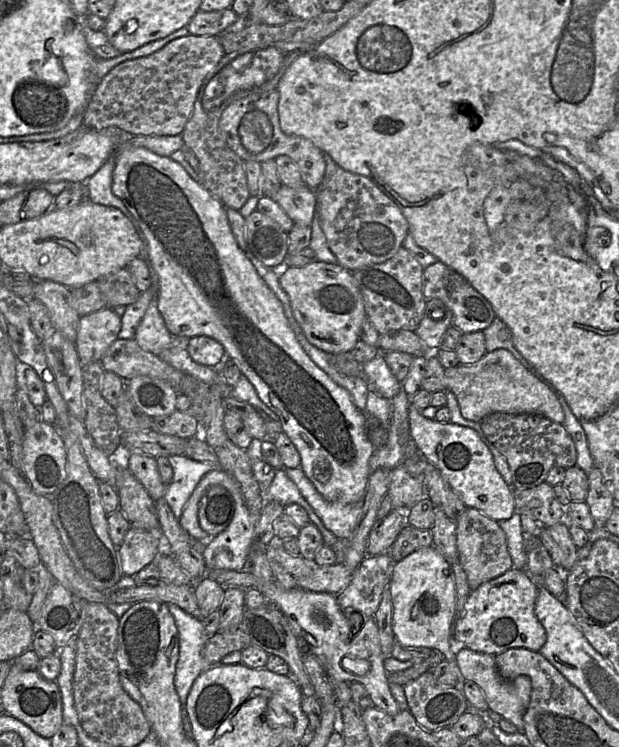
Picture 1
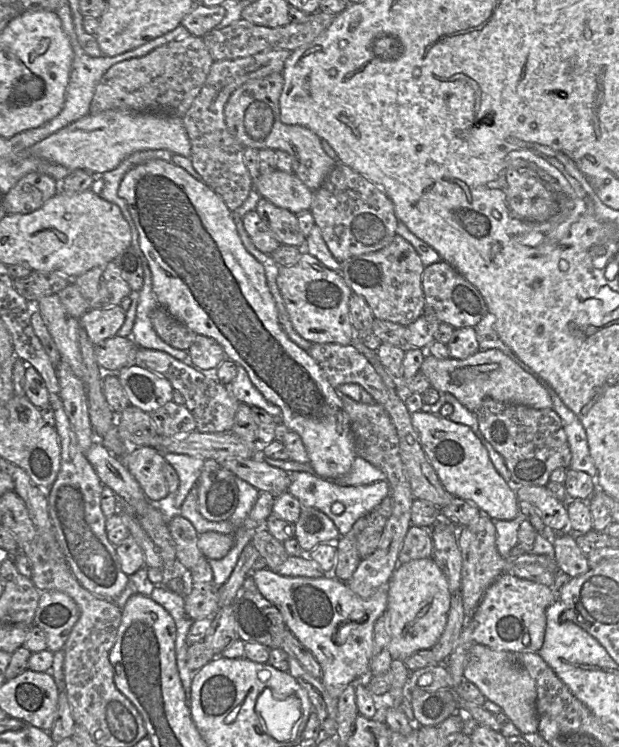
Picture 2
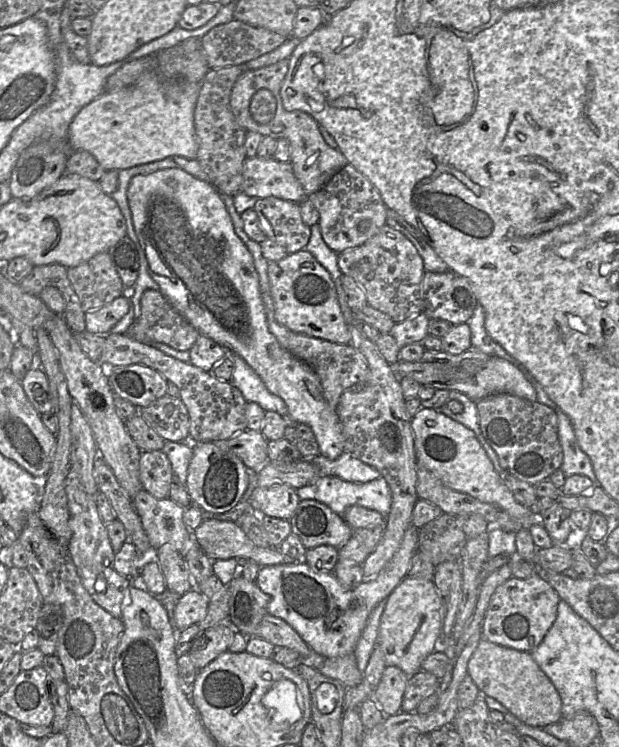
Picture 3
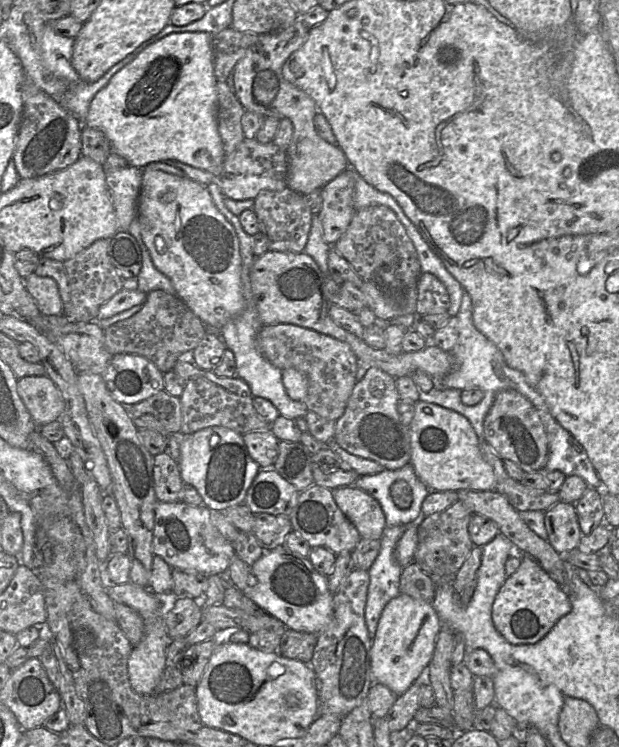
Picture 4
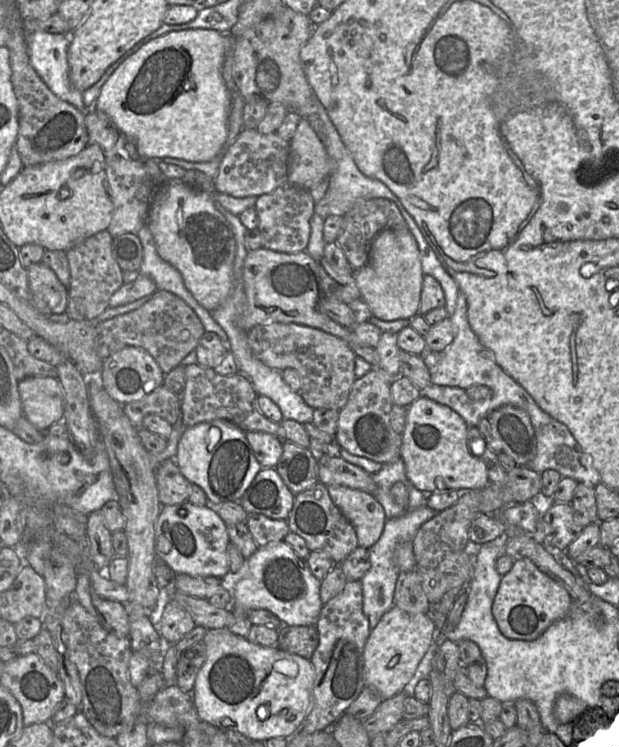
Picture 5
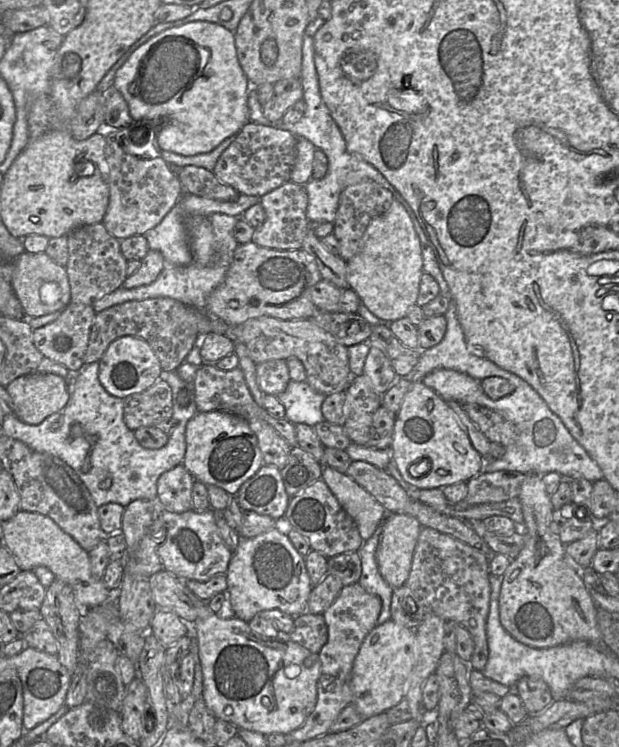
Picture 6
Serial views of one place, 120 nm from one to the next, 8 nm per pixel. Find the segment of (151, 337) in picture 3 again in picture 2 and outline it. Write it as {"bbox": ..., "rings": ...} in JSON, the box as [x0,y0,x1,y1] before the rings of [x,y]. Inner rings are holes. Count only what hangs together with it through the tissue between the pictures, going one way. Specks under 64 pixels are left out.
{"bbox":[150,306,197,350],"rings":[[[162,306],[153,309],[150,319],[159,337],[174,348],[188,350],[197,335]]]}

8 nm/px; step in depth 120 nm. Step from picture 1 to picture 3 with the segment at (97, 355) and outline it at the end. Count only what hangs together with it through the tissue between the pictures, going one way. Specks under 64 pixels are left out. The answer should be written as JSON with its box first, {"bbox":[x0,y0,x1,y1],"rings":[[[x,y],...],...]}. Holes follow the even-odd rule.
{"bbox":[86,295,130,334],"rings":[[[121,295],[99,309],[86,312],[86,331],[94,334],[109,334],[111,329],[128,313],[130,307],[130,299]]]}

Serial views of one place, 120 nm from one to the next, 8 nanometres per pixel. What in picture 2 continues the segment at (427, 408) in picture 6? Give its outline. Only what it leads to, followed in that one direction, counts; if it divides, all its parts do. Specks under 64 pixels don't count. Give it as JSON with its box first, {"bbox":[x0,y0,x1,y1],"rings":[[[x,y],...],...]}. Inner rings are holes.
{"bbox":[411,410,519,520],"rings":[[[422,410],[412,413],[411,421],[428,460],[449,493],[473,503],[492,520],[512,520],[519,514],[514,488],[497,472],[487,449],[469,426]]]}

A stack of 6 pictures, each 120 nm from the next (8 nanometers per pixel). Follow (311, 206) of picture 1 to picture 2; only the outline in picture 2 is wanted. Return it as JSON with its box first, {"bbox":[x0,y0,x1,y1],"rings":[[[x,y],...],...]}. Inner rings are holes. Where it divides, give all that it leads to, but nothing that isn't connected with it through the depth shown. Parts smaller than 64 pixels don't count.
{"bbox":[253,169,313,215],"rings":[[[275,169],[260,174],[253,181],[254,190],[279,208],[287,209],[298,215],[310,211],[313,191],[307,188],[294,173]]]}

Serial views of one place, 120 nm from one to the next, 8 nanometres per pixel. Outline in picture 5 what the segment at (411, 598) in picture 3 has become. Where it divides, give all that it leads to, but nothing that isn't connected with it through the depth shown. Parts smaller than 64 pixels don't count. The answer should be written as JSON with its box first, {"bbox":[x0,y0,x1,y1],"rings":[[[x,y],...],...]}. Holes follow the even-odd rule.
{"bbox":[363,606,441,699],"rings":[[[397,606],[387,611],[370,631],[363,653],[365,686],[373,689],[383,699],[391,699],[404,692],[421,660],[434,642],[441,640],[429,614],[410,614]]]}

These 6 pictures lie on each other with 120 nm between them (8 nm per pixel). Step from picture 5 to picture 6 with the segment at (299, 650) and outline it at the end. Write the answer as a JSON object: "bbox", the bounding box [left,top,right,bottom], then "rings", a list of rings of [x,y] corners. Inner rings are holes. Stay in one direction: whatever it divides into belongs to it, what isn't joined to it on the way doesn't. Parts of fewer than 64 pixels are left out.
{"bbox":[287,613,328,654],"rings":[[[304,613],[294,618],[294,629],[287,637],[310,652],[318,654],[328,639],[323,614]]]}

